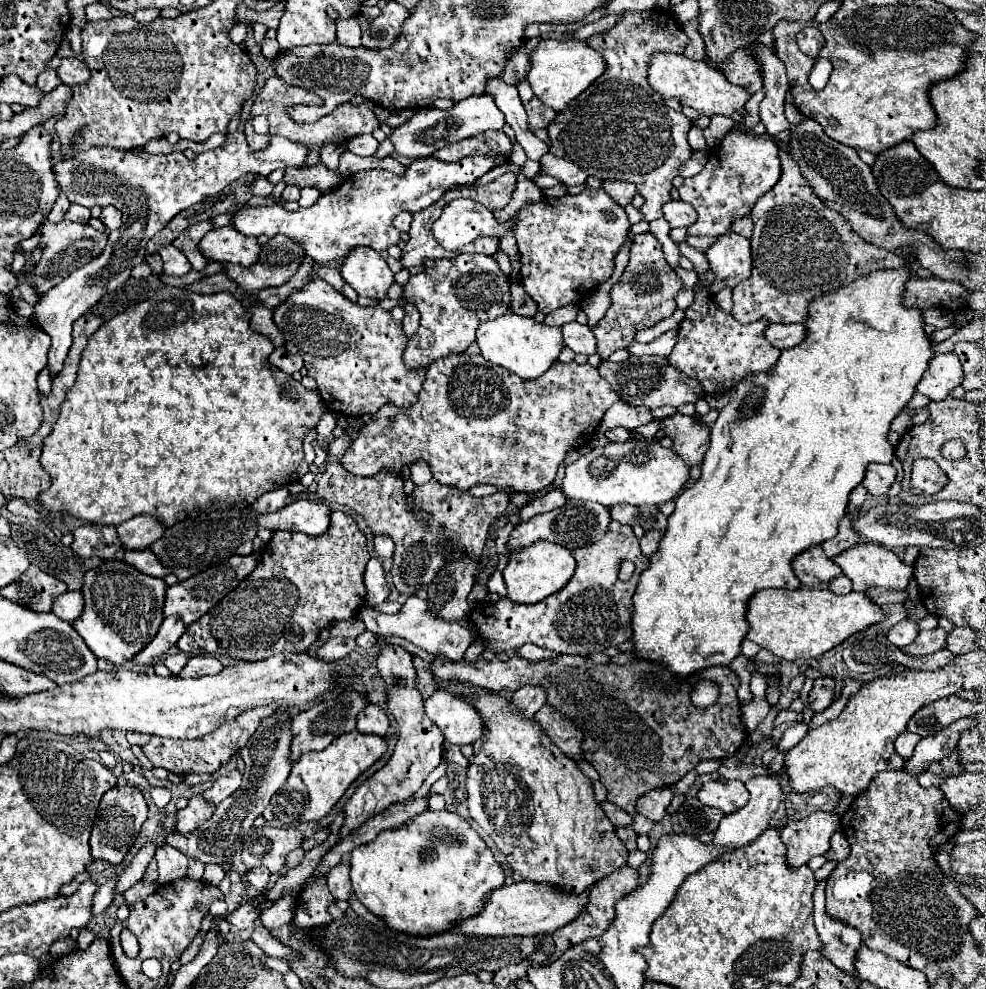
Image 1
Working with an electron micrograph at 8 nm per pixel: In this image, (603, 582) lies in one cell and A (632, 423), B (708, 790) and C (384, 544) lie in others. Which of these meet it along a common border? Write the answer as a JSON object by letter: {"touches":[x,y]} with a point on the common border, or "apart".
{"A":"apart","B":"apart","C":"apart"}

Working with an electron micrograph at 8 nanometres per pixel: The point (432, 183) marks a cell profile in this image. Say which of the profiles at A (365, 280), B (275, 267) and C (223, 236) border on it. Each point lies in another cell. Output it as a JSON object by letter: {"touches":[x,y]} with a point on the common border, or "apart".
{"A":{"touches":[364,246]},"B":{"touches":[292,240]},"C":{"touches":[242,233]}}

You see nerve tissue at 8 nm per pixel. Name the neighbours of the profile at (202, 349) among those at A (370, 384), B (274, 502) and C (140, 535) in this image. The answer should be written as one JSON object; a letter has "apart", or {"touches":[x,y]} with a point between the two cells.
{"A":{"touches":[321,400]},"B":{"touches":[269,491]},"C":{"touches":[140,515]}}

